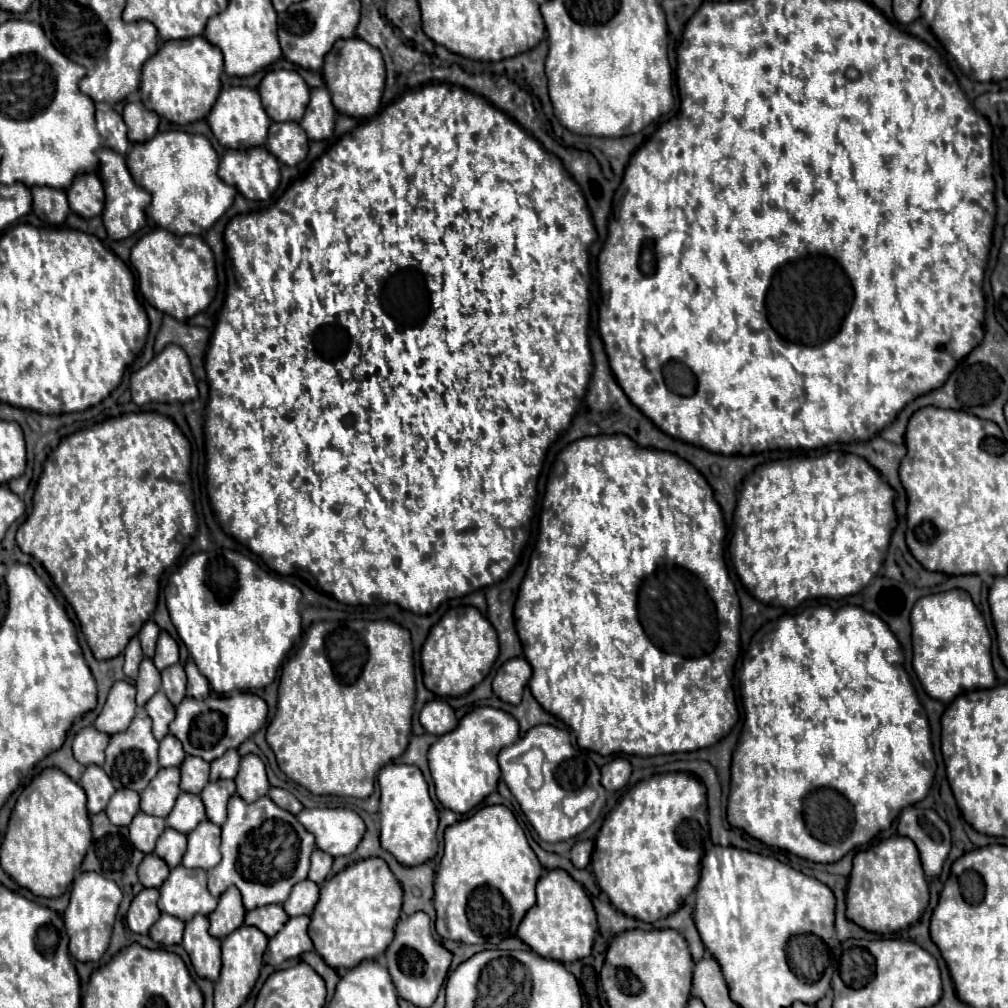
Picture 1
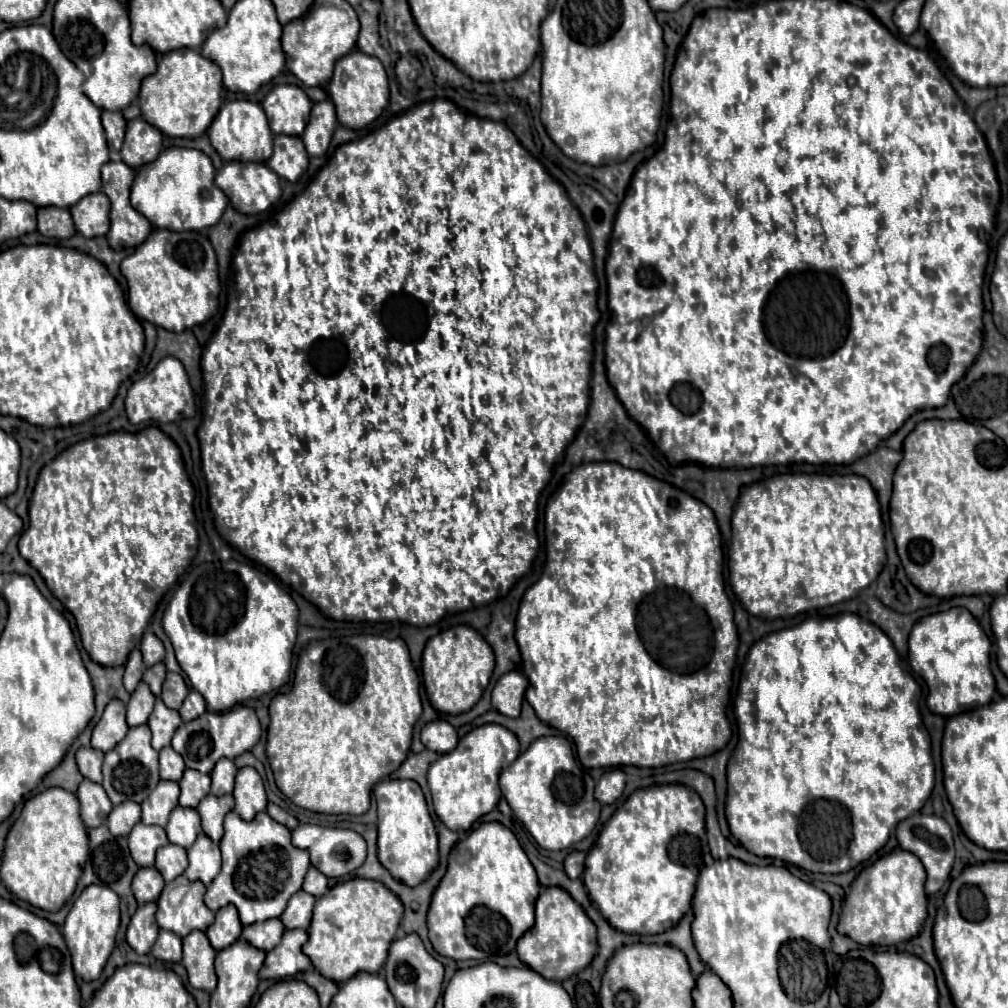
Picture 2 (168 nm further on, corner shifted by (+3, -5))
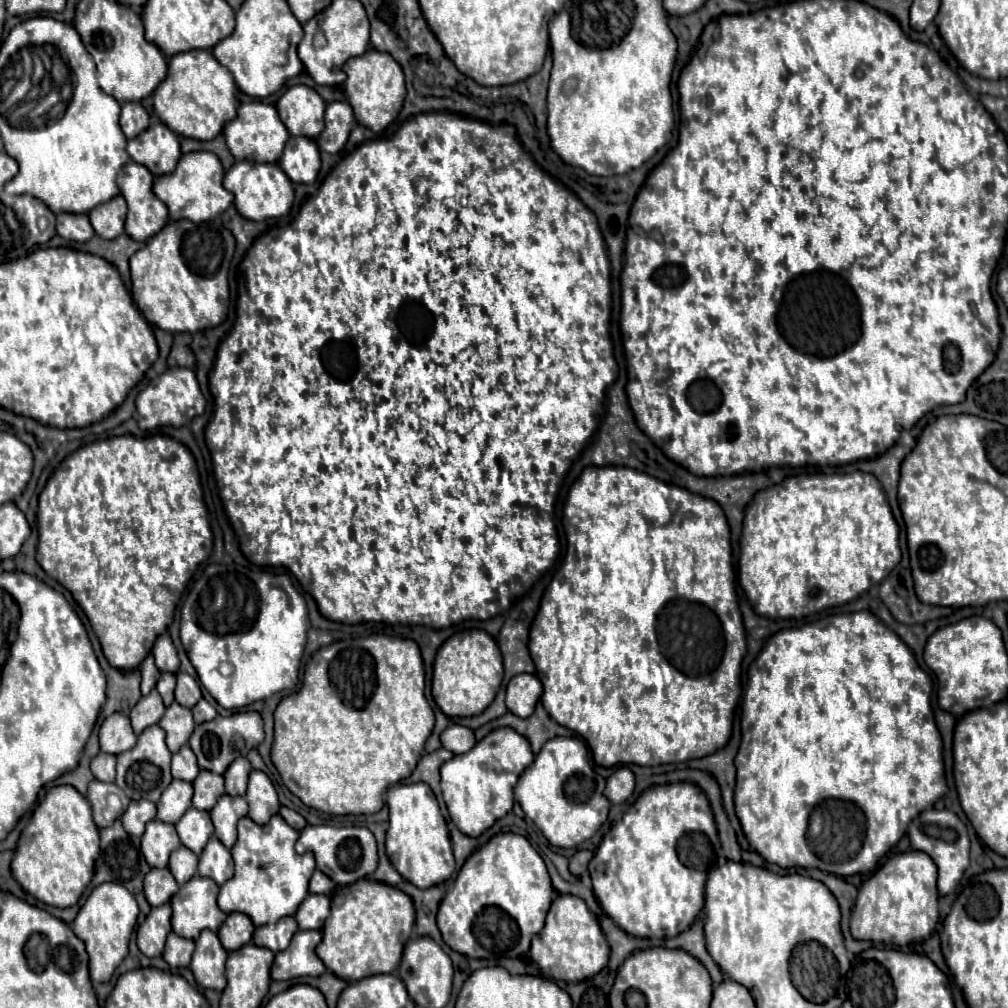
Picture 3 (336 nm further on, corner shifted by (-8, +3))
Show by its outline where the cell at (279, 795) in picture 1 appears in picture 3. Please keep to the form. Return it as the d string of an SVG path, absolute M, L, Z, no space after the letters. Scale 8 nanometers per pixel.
M286 806L280 808L280 816L282 816L282 818L284 818L292 828L296 828L296 830L302 830L302 828L306 826L306 820L304 820L298 812L294 812L294 810L286 808Z

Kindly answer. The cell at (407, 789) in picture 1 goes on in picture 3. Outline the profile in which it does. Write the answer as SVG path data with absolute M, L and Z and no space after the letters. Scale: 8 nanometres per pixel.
M394 784L386 792L386 802L390 808L388 832L386 832L386 852L396 870L408 878L414 886L428 888L450 878L454 870L452 842L448 836L446 820L440 814L438 800L428 784Z

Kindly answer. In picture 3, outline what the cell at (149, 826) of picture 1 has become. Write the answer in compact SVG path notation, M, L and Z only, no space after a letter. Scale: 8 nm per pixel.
M150 820L146 824L146 832L142 836L142 854L146 862L154 868L168 866L168 856L172 850L180 846L180 838L176 834L174 824L160 822L160 820Z

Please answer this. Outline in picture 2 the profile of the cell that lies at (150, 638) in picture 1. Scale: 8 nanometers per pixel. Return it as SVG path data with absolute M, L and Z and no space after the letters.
M147 630L147 632L143 634L141 652L143 652L143 662L145 662L145 666L153 666L153 664L157 664L157 662L163 662L163 658L165 658L163 642L161 642L151 630Z

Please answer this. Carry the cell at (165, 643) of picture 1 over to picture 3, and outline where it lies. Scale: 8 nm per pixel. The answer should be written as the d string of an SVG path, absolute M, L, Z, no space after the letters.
M162 672L158 678L158 684L156 684L156 690L160 692L166 706L174 700L174 686L176 686L176 674Z

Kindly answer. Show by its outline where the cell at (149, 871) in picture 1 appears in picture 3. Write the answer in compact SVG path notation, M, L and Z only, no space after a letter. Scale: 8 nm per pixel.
M152 868L144 878L144 894L150 906L162 906L176 894L178 882L168 868Z

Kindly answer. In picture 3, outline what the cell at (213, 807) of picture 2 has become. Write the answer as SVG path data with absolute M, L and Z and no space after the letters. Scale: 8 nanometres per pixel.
M224 794L218 798L216 806L210 810L214 828L216 828L216 838L220 838L220 842L228 848L234 846L236 842L236 824L242 816L246 816L248 812L248 804L244 800L244 796L230 796Z

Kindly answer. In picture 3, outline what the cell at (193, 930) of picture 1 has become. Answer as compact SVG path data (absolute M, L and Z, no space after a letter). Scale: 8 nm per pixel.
M204 930L196 938L196 950L192 956L190 970L202 988L214 988L224 990L224 958L228 952L222 948L218 934L212 930Z

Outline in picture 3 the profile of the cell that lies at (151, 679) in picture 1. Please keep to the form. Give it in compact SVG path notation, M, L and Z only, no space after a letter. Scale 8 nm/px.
M152 690L148 696L142 696L138 700L138 704L130 710L130 720L132 720L132 728L136 734L140 734L144 728L156 724L162 714L164 714L166 706L158 694L158 690Z

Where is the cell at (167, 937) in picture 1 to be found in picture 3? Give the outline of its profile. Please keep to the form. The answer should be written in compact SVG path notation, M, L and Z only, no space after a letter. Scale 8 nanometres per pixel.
M176 932L168 934L162 958L172 966L172 968L180 968L180 966L188 966L192 960L192 952L194 952L194 940L182 938Z

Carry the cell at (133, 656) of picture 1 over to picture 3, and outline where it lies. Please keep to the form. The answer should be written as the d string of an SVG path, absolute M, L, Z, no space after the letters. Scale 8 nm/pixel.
M148 654L148 656L144 658L144 662L140 664L140 672L142 672L142 684L140 684L142 694L148 694L148 692L154 688L156 678L160 676L160 670L156 668L152 654Z

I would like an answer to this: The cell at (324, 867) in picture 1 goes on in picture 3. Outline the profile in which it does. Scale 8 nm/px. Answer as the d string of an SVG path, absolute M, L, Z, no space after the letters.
M316 870L312 874L312 878L310 878L310 892L314 892L314 894L330 894L334 888L336 888L334 880L328 878L324 872Z

